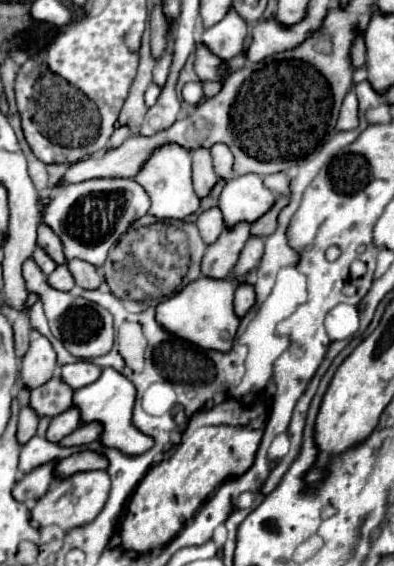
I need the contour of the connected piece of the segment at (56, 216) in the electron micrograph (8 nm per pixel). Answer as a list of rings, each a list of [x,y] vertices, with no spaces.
[[[93,179],[59,189],[45,209],[43,223],[59,235],[67,259],[83,259],[95,267],[103,267],[109,249],[147,209],[149,195],[133,179]]]

